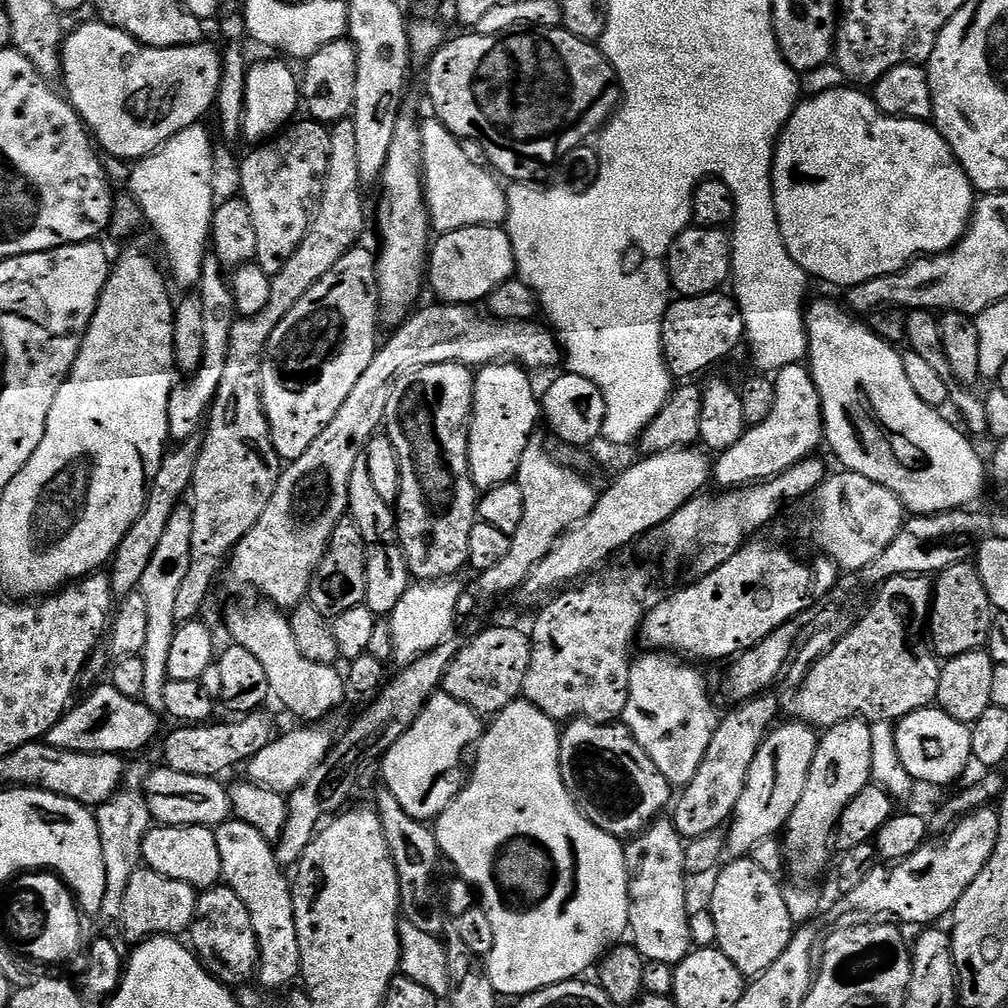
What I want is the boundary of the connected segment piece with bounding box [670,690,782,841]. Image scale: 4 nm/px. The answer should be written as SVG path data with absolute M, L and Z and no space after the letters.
M769 690L749 700L741 700L728 713L725 711L721 715L720 725L716 728L702 766L698 766L690 783L683 785L681 792L684 793L681 796L679 793L674 804L676 813L670 816L685 841L702 838L702 834L710 834L710 830L724 828L735 816L738 798L742 798L742 790L746 790L750 766L765 736L777 723L776 711L782 708L782 700L780 704L774 693Z

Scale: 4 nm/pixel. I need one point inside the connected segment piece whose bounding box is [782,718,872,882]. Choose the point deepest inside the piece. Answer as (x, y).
(842, 767)

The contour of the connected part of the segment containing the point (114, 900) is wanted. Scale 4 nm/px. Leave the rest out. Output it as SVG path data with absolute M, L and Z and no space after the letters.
M138 762L133 767L131 765L126 772L125 785L132 790L121 789L106 803L99 805L94 814L99 830L99 842L102 843L103 865L106 866L106 893L98 912L108 920L119 919L126 886L143 863L145 834L152 826L148 802L142 791L147 773L148 768L142 763Z

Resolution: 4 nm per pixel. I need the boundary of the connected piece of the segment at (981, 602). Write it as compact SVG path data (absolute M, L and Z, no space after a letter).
M965 562L942 569L934 580L930 613L932 651L940 658L981 651L990 638L990 622L993 615L993 604L975 563Z

